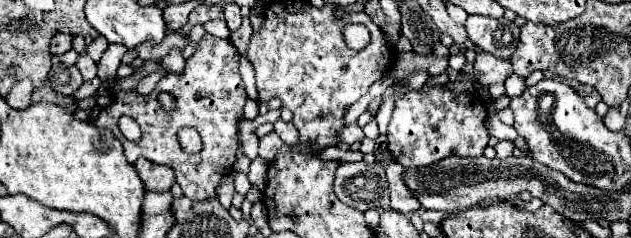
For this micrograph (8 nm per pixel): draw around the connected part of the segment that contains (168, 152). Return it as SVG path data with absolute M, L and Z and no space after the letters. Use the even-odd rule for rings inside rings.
M205 35L201 39L199 51L187 61L183 73L165 75L155 85L153 93L143 97L137 91L119 91L111 97L111 105L107 105L99 117L93 121L97 127L117 125L121 115L133 117L141 127L141 139L137 143L127 141L125 137L117 137L125 149L125 157L129 163L135 163L139 157L145 157L159 165L169 165L175 171L177 183L181 185L185 197L193 201L203 201L215 197L215 189L219 181L233 169L235 151L237 151L237 121L243 115L243 107L247 101L247 93L243 81L239 77L239 53L227 39L217 39L213 35ZM159 93L169 93L175 99L173 111L163 111L157 103ZM181 127L195 127L203 139L203 151L197 155L189 155L181 149L177 131Z

